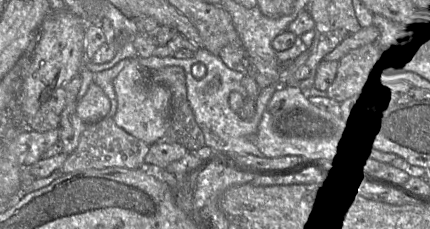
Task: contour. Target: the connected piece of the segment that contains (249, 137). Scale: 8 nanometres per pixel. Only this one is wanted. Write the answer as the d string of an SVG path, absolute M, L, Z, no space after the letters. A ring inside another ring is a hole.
M199 48L188 59L152 55L148 58L138 57L138 62L145 70L156 70L168 66L179 66L184 69L188 101L195 120L204 133L205 144L211 147L215 154L233 152L264 157L263 153L255 145L255 133L262 115L254 113L251 118L242 119L238 112L230 107L229 96L231 92L240 90L246 93L245 87L242 85L242 80L245 77L243 73L230 69L219 56L210 53L204 48ZM196 63L204 64L207 69L205 76L201 79L195 78L191 71Z

